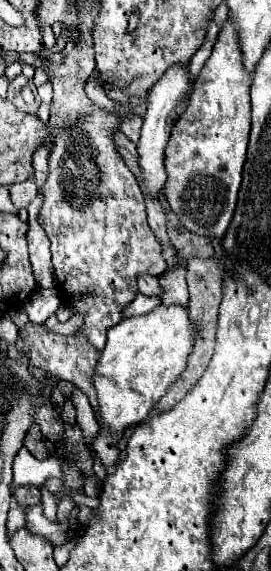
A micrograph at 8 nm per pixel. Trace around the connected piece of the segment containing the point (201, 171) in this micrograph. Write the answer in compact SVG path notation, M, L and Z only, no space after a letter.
M226 21L166 147L166 203L186 231L206 239L222 239L234 215L250 133L250 83L252 75L244 71L236 31Z

